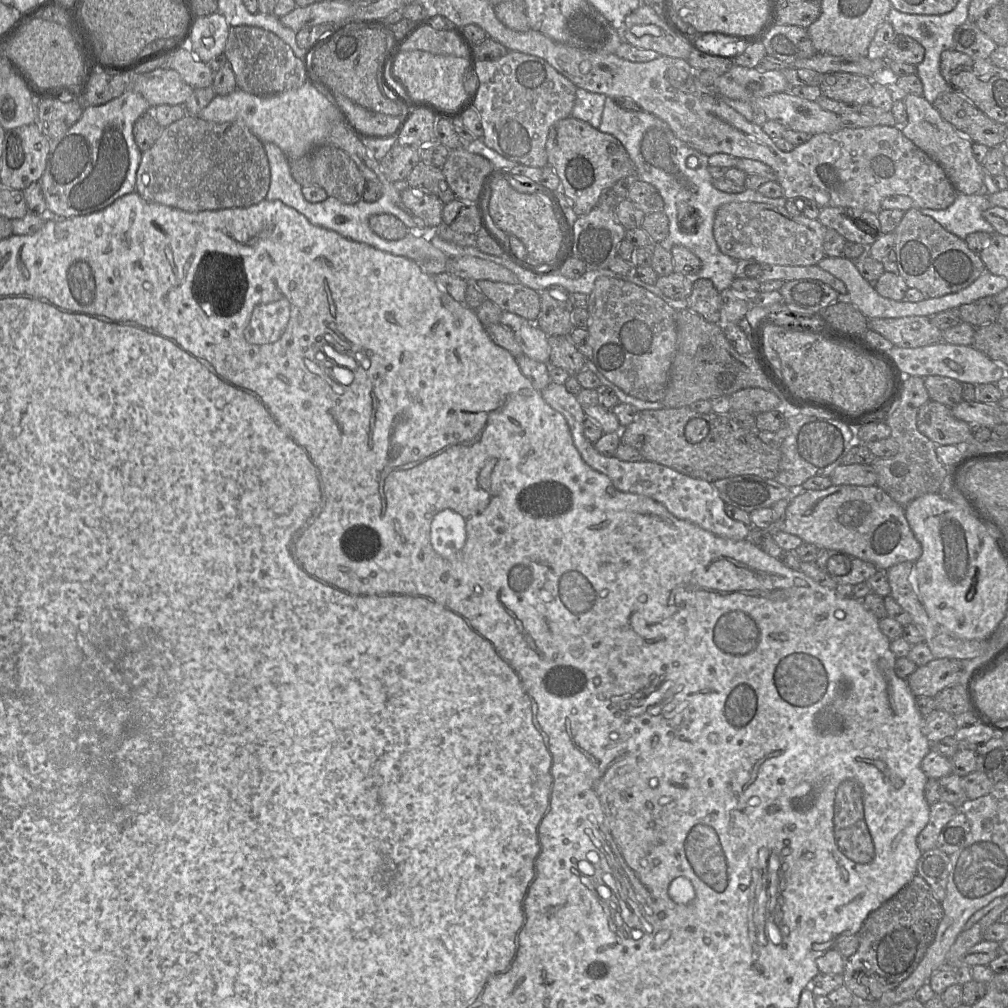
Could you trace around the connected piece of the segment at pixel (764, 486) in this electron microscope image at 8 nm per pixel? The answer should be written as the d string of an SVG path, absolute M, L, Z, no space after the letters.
M738 475L718 479L712 483L725 504L730 504L748 513L771 508L777 501L790 498L792 489L776 479L756 475Z

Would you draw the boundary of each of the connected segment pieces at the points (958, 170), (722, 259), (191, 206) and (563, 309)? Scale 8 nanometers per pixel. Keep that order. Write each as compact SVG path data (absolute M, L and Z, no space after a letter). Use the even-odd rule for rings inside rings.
M895 85L893 99L902 100L905 105L907 122L903 127L898 127L903 135L943 168L958 194L977 194L984 184L984 167L973 155L973 142L958 133L956 128L946 122L933 105L922 96L898 93Z
M606 97L599 131L617 138L626 149L636 168L636 178L654 186L664 201L663 213L669 219L669 235L666 245L683 246L693 252L701 261L697 273L699 279L709 279L721 292L731 287L736 278L737 260L723 254L713 235L713 223L717 209L731 202L757 202L784 206L784 197L769 198L757 190L745 189L739 193L727 193L713 186L713 177L708 171L708 157L679 140L669 126L653 114L625 110L615 100ZM679 204L689 207L680 219Z
M186 114L163 127L154 145L142 152L136 173L135 192L147 202L194 213L257 204L265 199L269 186L270 168L263 143L243 123L215 123L197 115Z
M552 286L539 292L540 313L535 324L549 336L569 336L575 328L572 323L572 311L574 306L569 300L569 292L560 286Z

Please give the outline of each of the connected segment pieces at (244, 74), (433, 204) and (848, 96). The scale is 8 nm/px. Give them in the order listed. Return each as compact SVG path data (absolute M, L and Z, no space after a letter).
M253 26L230 27L224 54L231 64L238 89L257 96L271 96L299 88L308 81L305 63L279 36Z
M407 187L401 192L401 204L426 230L442 223L445 203L434 194Z
M829 72L819 84L821 96L860 105L867 104L872 97L872 80L863 75L846 72Z

